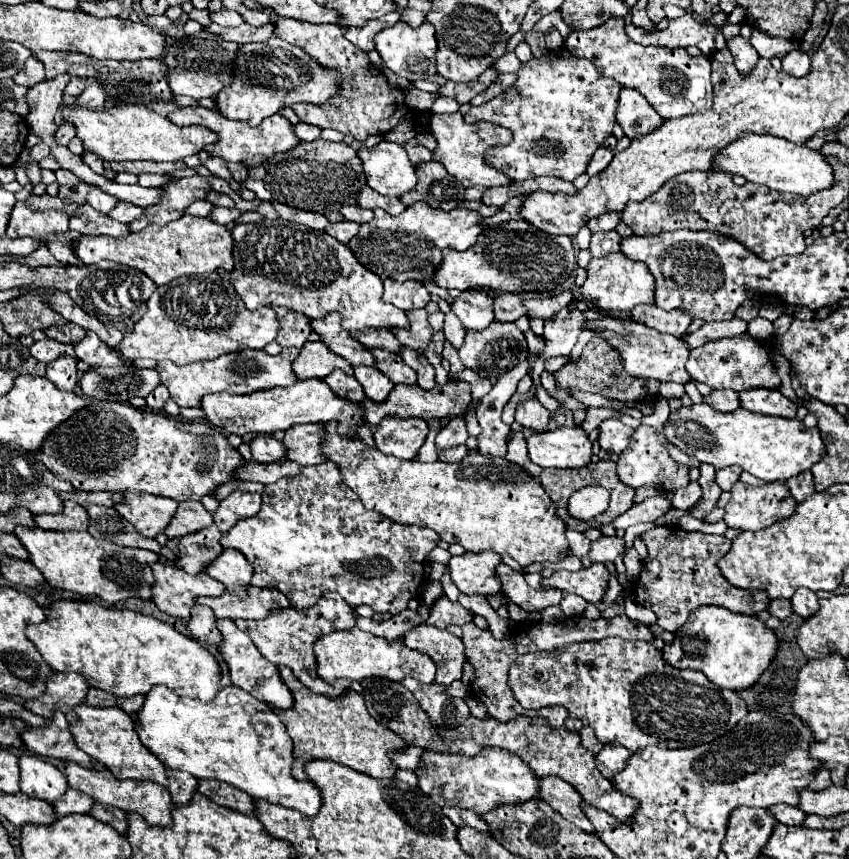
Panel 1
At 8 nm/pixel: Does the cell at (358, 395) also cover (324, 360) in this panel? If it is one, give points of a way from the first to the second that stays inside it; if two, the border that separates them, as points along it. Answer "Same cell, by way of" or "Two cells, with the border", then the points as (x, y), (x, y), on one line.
Two cells, with the border (323, 380), (325, 377), (328, 377), (335, 369), (338, 368), (342, 369), (346, 374), (354, 376)

